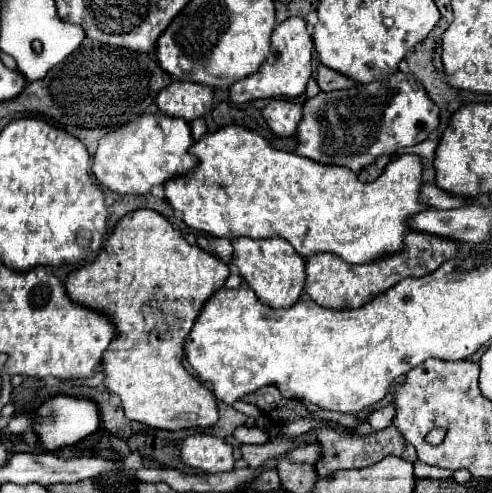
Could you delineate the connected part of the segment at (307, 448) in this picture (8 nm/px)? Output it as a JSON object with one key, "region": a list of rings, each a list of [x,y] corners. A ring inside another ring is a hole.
{"region":[[[310,443],[310,445],[304,445],[304,447],[298,447],[298,449],[290,451],[288,459],[294,461],[294,463],[312,463],[314,465],[314,461],[318,461],[320,453],[322,453],[320,445],[318,443]]]}

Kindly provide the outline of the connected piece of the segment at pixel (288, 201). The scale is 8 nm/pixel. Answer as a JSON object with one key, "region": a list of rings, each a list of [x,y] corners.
{"region":[[[238,125],[222,127],[216,135],[204,135],[188,151],[198,157],[198,165],[186,175],[164,181],[164,197],[184,215],[184,223],[188,227],[212,237],[282,237],[304,259],[316,253],[332,253],[342,257],[346,263],[370,263],[382,255],[400,251],[402,239],[410,231],[408,217],[428,209],[426,205],[420,205],[418,195],[424,165],[422,159],[414,155],[392,159],[376,181],[362,183],[350,169],[340,169],[336,165],[324,167],[316,165],[316,161],[308,161],[306,157],[278,151],[262,135]]]}

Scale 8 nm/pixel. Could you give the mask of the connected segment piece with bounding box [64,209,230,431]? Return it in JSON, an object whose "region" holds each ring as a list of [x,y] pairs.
{"region":[[[136,209],[126,213],[110,233],[108,241],[96,255],[94,263],[88,263],[72,271],[66,279],[66,293],[72,301],[98,313],[106,313],[116,325],[116,337],[104,351],[102,369],[104,385],[110,393],[120,397],[122,409],[128,419],[146,423],[156,429],[194,429],[210,427],[218,421],[218,407],[214,395],[196,381],[184,369],[184,343],[198,319],[204,303],[224,287],[230,271],[224,261],[190,245],[180,231],[176,231],[168,219],[152,209]]]}

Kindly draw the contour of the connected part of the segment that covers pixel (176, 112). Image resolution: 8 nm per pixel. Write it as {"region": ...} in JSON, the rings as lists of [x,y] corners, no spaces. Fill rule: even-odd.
{"region":[[[186,81],[170,83],[168,89],[162,89],[156,97],[156,105],[162,113],[170,117],[180,117],[188,123],[204,117],[212,109],[212,101],[214,95],[208,85]]]}

